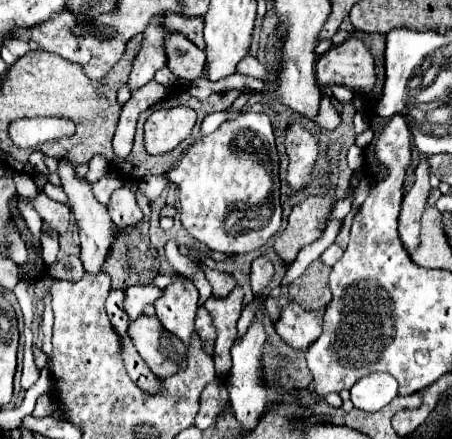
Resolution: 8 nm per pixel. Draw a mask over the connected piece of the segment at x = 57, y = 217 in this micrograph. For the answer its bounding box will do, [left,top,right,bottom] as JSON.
[24,191,70,235]

